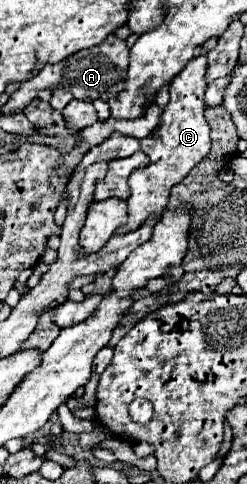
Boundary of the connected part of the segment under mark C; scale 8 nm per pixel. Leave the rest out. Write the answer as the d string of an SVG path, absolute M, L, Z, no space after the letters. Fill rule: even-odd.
M195 56L169 84L169 104L165 106L161 120L153 132L141 140L141 150L149 154L151 162L145 168L133 172L127 180L129 198L127 198L127 224L119 226L115 232L125 234L141 226L151 214L161 214L169 202L171 188L189 174L189 170L209 154L209 124L203 118L203 92L207 88L207 56Z

